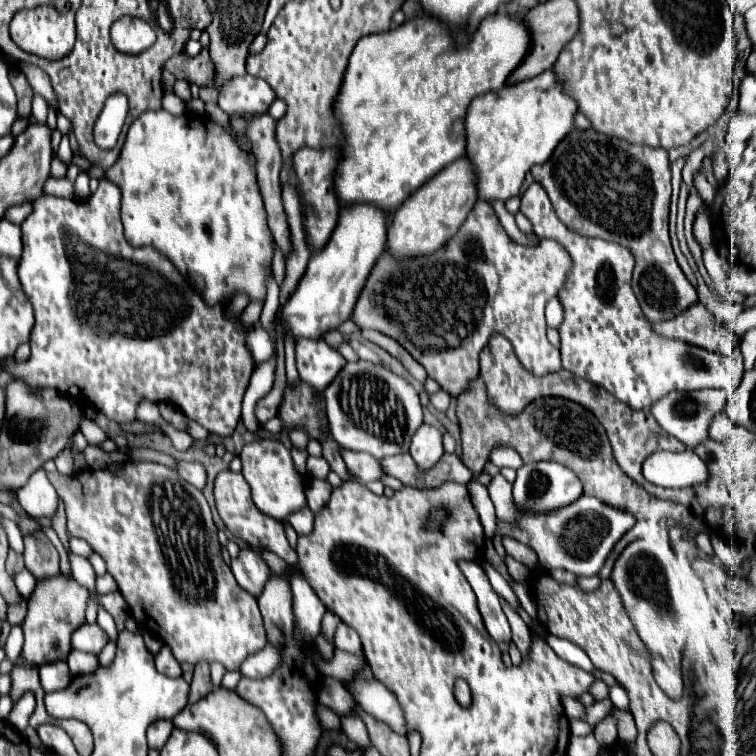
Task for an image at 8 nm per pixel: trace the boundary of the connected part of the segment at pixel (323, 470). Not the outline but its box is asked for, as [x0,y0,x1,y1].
[307,456,331,478]

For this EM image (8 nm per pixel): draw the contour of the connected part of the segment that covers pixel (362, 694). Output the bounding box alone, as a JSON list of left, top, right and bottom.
[349,680,406,734]

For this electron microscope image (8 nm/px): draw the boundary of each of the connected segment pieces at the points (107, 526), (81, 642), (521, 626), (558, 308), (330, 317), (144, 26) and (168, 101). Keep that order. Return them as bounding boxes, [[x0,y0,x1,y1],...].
[[49,462,265,670],[71,624,109,654],[499,596,531,656],[545,298,565,328],[247,204,387,366],[110,16,155,54],[163,92,187,114]]

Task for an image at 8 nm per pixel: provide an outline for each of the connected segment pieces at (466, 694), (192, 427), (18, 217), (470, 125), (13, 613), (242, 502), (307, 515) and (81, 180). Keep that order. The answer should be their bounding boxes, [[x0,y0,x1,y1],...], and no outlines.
[[453,680,471,706],[185,418,209,442],[5,202,31,224],[465,70,577,200],[7,596,27,624],[213,470,297,564],[287,508,315,534],[75,172,89,200]]

